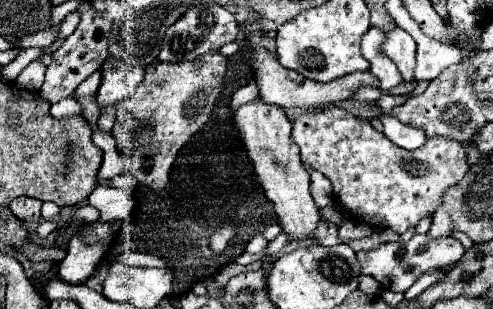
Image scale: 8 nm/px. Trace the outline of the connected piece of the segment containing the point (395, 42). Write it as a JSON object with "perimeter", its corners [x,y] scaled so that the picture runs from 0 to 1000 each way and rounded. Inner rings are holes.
{"perimeter":[[[797,91],[781,110],[777,136],[781,175],[805,207],[817,265],[842,265],[838,227],[842,227],[842,129],[813,91]]]}

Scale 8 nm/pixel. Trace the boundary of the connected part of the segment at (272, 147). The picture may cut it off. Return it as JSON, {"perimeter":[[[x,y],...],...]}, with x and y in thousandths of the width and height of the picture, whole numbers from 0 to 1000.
{"perimeter":[[[521,317],[485,343],[473,369],[473,395],[497,460],[525,595],[533,602],[538,634],[554,654],[554,680],[566,706],[570,744],[598,777],[631,764],[647,731],[651,699],[627,615],[627,563],[606,518],[606,472],[590,453],[594,388],[566,343],[542,337],[529,317]]]}

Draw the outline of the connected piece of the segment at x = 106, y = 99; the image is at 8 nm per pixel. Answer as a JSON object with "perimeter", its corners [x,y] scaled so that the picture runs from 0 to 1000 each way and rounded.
{"perimeter":[[[217,188],[205,233],[209,233],[209,259],[197,291],[197,330],[201,337],[237,337],[249,317],[266,311],[266,298],[274,298],[274,285],[290,259],[294,220],[270,220],[254,207],[249,194]]]}

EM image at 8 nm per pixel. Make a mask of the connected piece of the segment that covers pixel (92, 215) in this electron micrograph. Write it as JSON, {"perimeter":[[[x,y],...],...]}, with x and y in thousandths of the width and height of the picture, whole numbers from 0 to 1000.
{"perimeter":[[[174,663],[174,667],[160,670],[148,689],[146,706],[160,715],[168,715],[172,722],[189,722],[201,709],[201,696],[203,689],[195,673],[183,663]]]}

